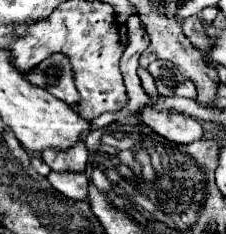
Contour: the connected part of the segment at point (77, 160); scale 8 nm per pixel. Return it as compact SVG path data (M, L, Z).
M79 140L73 148L43 150L41 158L55 172L83 172L87 164L87 148L85 148L85 142Z

